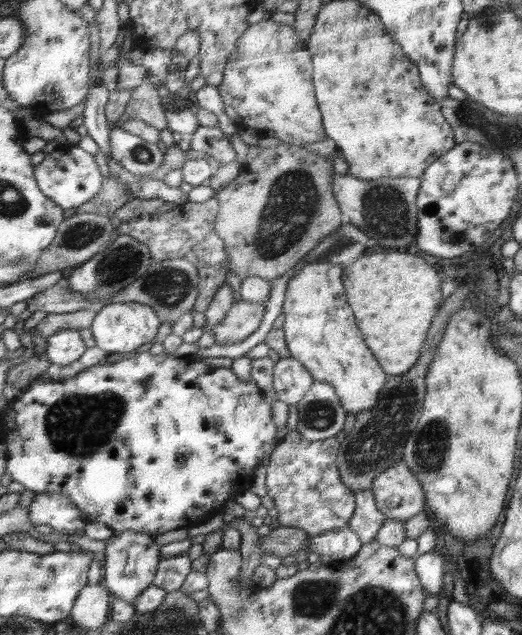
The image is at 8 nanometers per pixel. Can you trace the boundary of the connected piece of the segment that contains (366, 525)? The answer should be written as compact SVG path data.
M358 490L354 497L356 507L348 527L358 534L364 545L375 541L378 530L387 518L377 508L373 490Z

